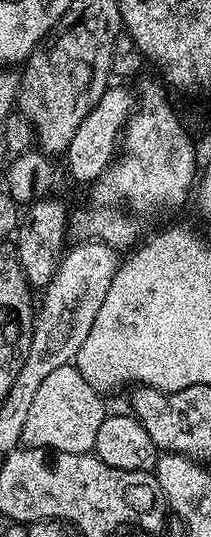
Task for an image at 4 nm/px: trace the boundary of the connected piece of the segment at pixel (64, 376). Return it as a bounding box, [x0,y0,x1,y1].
[21,364,107,453]

